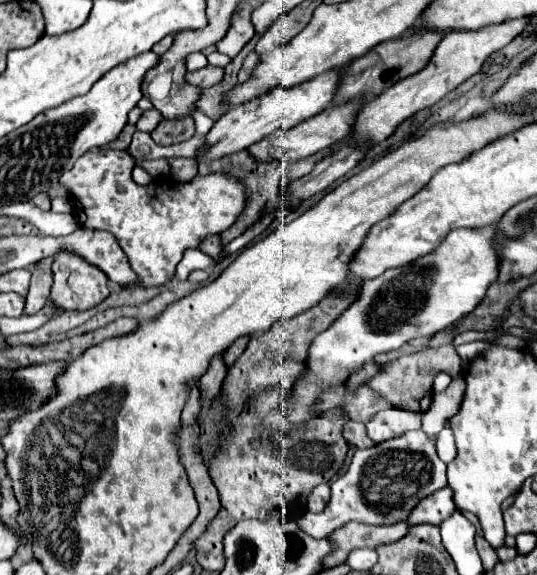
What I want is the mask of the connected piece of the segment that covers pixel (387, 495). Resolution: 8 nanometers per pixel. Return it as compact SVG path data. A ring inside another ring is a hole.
M413 430L389 442L375 444L373 448L357 450L349 470L331 482L329 506L321 514L305 512L297 518L297 526L313 538L325 538L351 520L363 524L405 522L409 512L425 496L447 486L445 470L447 464L439 460L435 440L431 440L423 430Z

